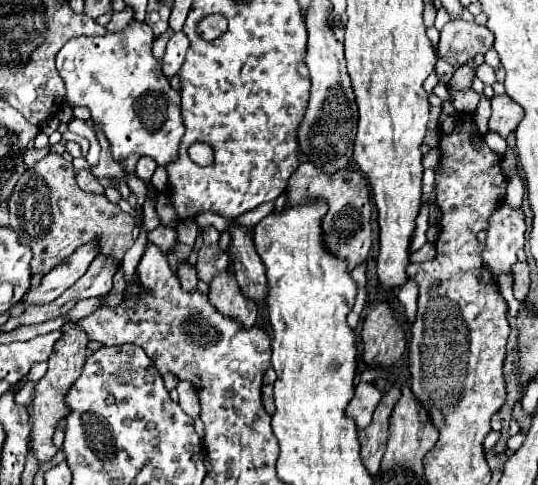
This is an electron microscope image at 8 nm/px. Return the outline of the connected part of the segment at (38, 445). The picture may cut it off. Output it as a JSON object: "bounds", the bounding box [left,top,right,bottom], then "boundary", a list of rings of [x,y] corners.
{"bounds":[30,323,88,467],"boundary":[[[66,323],[62,327],[62,331],[66,335],[56,343],[56,347],[54,347],[50,359],[48,359],[48,371],[36,383],[36,389],[34,389],[34,401],[32,401],[34,425],[32,425],[30,451],[36,455],[38,467],[42,467],[44,463],[48,463],[56,455],[56,451],[58,451],[58,447],[52,441],[52,437],[54,437],[54,431],[56,431],[58,423],[62,419],[66,419],[66,415],[70,413],[70,409],[64,403],[64,397],[68,395],[68,391],[74,385],[74,381],[80,377],[82,367],[84,367],[84,361],[86,361],[86,345],[88,345],[88,339],[86,339],[86,335],[82,335],[80,327],[76,323]]]}

